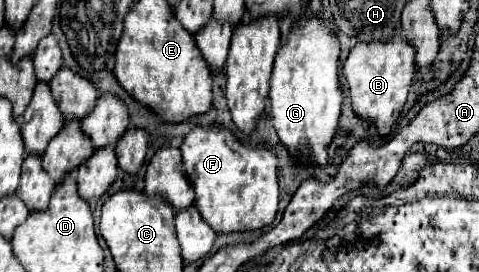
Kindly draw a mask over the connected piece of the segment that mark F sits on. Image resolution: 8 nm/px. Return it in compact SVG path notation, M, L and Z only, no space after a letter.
M221 122L195 126L181 146L185 172L195 188L195 206L217 232L255 230L271 224L279 204L277 154L269 144L243 144Z

